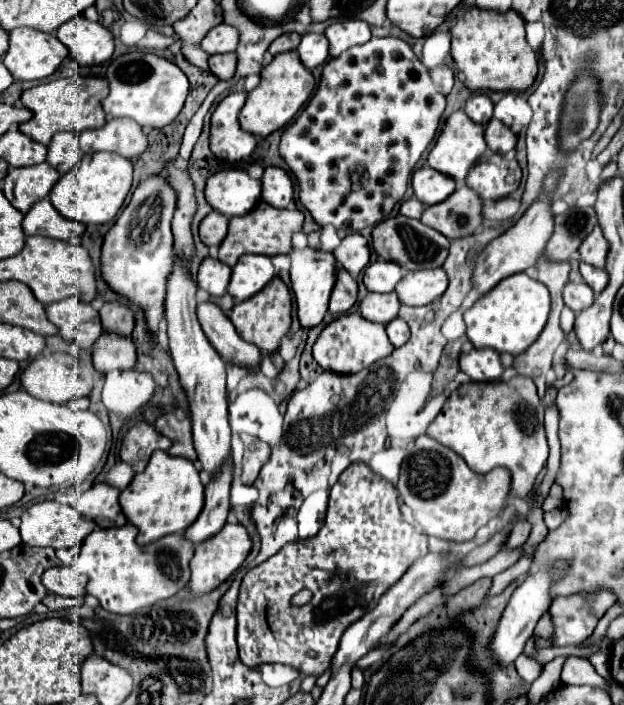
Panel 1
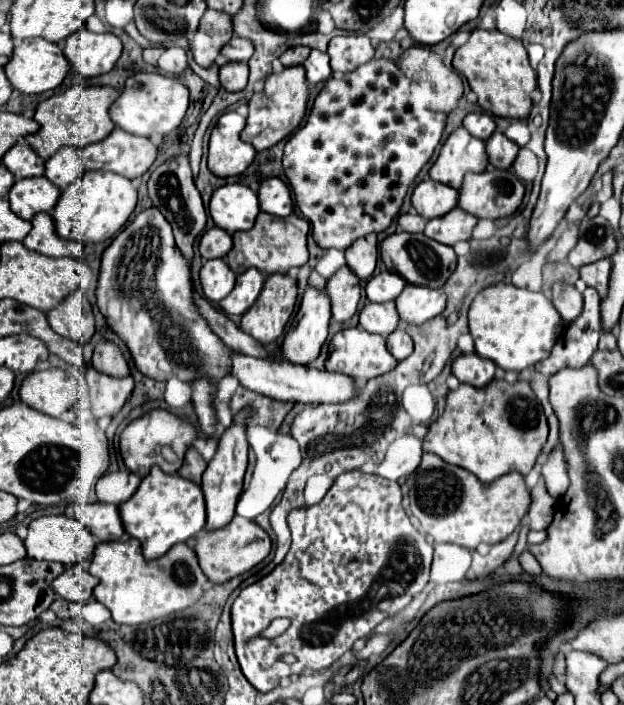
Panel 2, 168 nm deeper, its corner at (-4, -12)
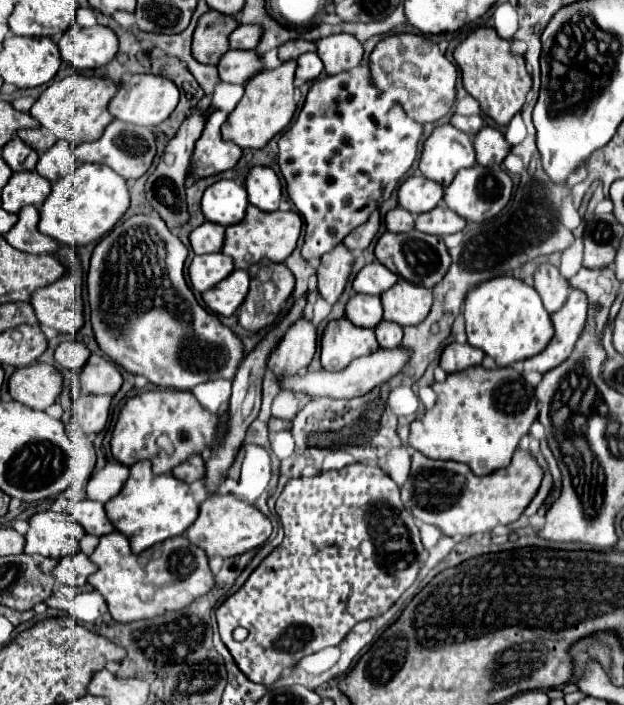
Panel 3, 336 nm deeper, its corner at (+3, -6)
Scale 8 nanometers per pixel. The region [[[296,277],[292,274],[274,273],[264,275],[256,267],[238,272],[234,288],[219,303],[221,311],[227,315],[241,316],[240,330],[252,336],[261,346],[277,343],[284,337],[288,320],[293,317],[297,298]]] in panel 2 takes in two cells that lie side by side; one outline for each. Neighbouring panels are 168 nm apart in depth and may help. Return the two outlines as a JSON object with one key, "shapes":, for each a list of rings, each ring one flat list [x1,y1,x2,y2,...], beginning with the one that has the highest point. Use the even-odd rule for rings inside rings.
{"shapes":[[[256,267,247,268,238,272,234,288,219,303,221,311,227,315,242,316,248,311,264,289,267,275]],[[274,273,267,275,264,289,258,296,256,303,241,316,240,330,252,336,263,347,280,342,284,337,283,333,288,320,293,317,298,294,296,283,296,277,292,274]]]}

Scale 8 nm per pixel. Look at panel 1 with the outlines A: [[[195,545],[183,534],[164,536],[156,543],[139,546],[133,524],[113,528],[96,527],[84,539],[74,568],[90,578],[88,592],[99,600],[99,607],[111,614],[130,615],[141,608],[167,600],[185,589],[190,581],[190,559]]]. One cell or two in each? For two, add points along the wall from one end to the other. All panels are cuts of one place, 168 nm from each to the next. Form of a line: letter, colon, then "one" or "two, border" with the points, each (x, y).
A: one

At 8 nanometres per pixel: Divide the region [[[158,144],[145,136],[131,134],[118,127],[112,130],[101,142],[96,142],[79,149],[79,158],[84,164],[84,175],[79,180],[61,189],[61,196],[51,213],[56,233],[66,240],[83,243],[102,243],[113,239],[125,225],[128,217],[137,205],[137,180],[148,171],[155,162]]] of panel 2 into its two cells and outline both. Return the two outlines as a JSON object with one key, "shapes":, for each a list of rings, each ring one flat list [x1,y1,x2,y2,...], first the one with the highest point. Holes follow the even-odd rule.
{"shapes":[[[115,127,111,134,108,134,101,142,88,144,88,146,84,146,78,151,85,171,112,171,115,174,137,181,155,162,157,147,158,144,154,140,148,139,148,137,137,136,137,134,131,134,131,132]],[[88,170,79,180,61,189,61,196,51,213,56,233,66,240,83,243,102,243,113,239,125,225,137,205,137,182,105,170]]]}

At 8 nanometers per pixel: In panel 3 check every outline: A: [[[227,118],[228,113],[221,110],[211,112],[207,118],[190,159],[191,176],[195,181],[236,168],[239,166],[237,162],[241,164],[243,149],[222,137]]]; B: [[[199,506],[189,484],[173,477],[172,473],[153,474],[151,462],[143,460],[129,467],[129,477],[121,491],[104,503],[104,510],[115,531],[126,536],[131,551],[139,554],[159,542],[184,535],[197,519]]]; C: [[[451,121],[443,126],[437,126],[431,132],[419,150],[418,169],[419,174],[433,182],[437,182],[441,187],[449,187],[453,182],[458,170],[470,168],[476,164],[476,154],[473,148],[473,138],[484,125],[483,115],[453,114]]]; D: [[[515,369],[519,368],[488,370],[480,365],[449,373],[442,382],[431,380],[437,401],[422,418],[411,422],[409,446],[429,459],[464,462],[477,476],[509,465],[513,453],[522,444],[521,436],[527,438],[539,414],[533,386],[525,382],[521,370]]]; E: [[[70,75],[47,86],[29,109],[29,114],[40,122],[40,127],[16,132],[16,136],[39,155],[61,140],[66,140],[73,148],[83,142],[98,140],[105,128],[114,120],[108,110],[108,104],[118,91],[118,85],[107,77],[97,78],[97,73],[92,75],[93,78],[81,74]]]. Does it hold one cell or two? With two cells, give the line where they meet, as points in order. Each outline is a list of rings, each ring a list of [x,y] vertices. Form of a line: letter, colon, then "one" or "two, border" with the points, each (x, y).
A: one
B: one
C: two, border (450, 122), (454, 127), (472, 138)
D: one
E: one

